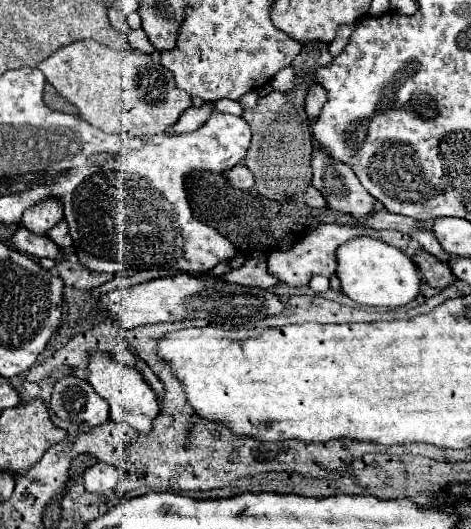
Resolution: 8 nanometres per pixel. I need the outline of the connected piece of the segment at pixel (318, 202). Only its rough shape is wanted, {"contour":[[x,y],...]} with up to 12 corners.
{"contour":[[313,187],[305,191],[303,201],[315,209],[325,207],[325,199]]}

